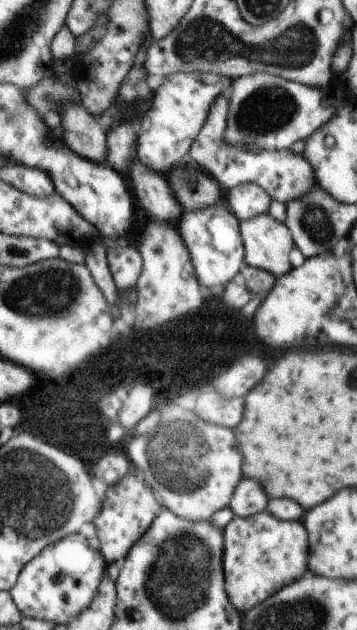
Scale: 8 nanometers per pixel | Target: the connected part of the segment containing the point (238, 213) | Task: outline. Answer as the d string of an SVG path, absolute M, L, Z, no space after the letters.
M242 183L228 190L226 204L239 221L248 221L256 215L268 214L272 197L255 183Z

